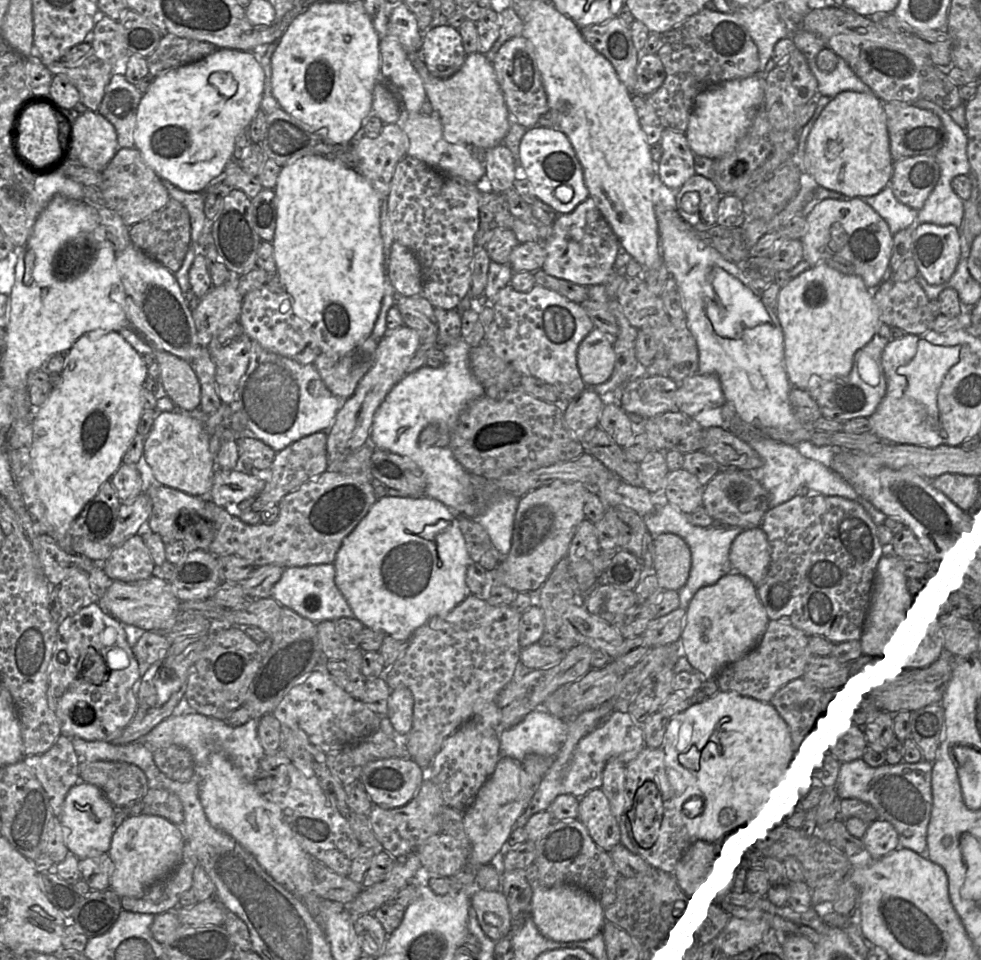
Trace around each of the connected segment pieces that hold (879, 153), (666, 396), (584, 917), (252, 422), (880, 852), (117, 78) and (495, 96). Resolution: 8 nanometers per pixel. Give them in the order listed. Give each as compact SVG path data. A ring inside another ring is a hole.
M844 91L823 109L806 141L804 165L817 184L849 198L871 197L889 185L893 173L884 103L873 93Z
M643 376L629 380L624 386L619 405L626 413L644 418L676 409L679 384L668 376Z
M560 884L553 887L534 887L531 901L531 917L539 931L556 942L588 940L603 934L605 908L588 891L572 885Z
M252 340L247 370L240 379L235 400L230 405L233 405L234 410L241 415L245 425L256 438L278 452L307 435L319 431L327 432L341 407L342 400L346 399L340 399L326 387L313 363L301 364L268 351Z
M877 818L862 836L864 851L871 859L879 859L898 848L898 835L892 824Z
M114 73L106 86L98 112L114 126L120 148L135 147L134 131L142 96L138 88L119 73Z
M408 51L407 56L423 81L426 96L434 113L439 116L445 138L449 142L475 145L484 149L503 143L513 119L494 67L486 55L480 52L467 55L462 67L449 78L433 76L425 64L422 51Z

